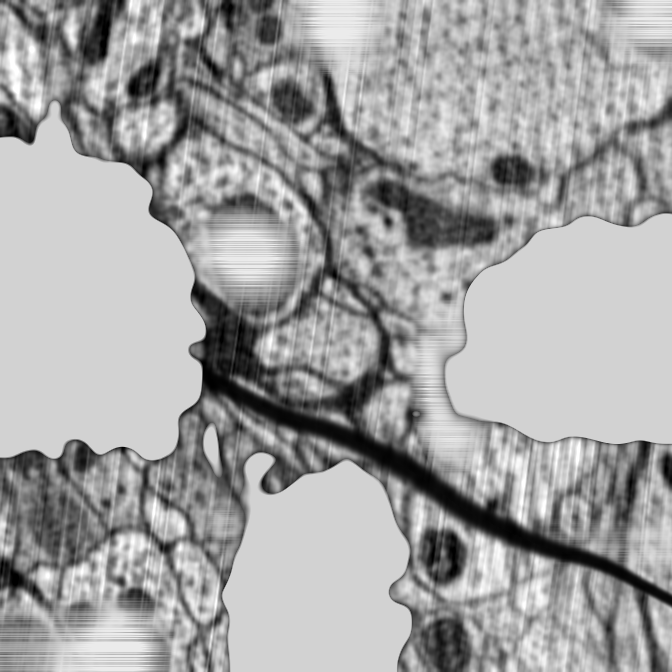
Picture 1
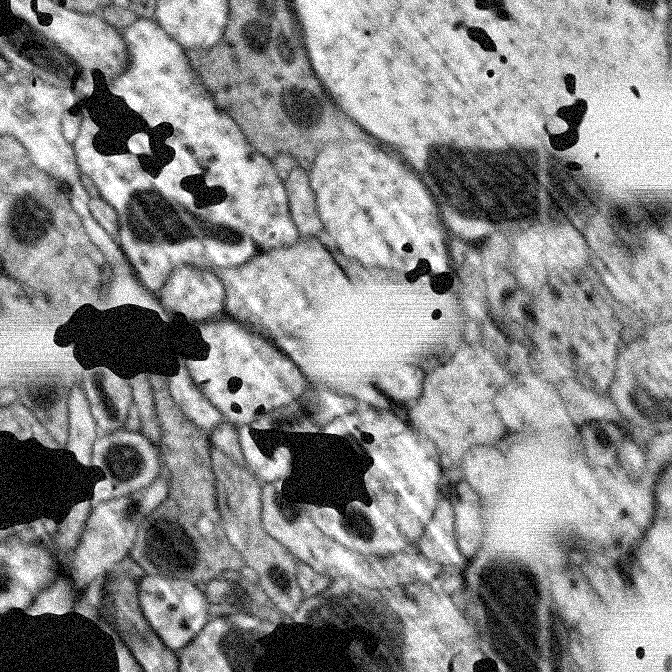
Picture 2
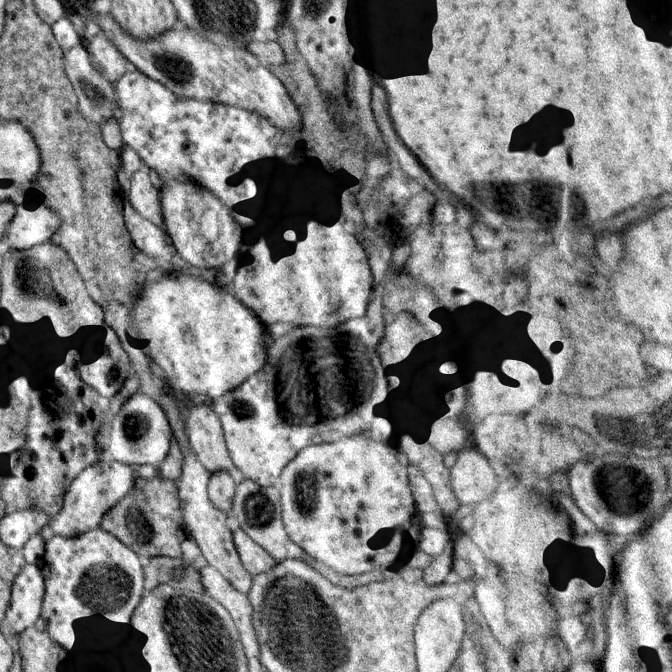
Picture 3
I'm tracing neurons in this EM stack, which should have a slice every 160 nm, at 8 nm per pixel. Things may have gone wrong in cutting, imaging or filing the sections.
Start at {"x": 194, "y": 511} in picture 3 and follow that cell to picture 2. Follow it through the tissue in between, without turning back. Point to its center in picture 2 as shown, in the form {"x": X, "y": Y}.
{"x": 238, "y": 491}

